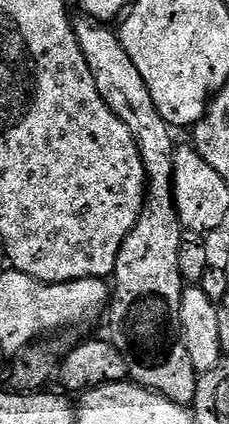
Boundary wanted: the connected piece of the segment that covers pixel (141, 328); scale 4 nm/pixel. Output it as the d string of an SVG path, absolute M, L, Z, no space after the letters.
M77 16L73 18L73 31L75 40L79 40L83 60L87 60L91 76L95 76L95 88L99 88L103 104L107 104L107 108L111 108L111 112L127 124L127 132L131 132L139 148L145 173L145 203L135 228L131 228L127 240L123 240L123 248L119 248L119 260L111 275L113 287L107 307L107 341L119 348L123 360L127 360L132 381L189 408L195 400L199 375L191 364L191 356L187 356L187 344L183 344L179 320L183 289L179 272L179 244L183 227L175 208L173 191L175 130L167 124L167 120L163 120L163 116L159 116L159 108L155 108L155 100L151 100L151 92L139 68L135 68L131 56L127 56L121 35L112 25L98 18Z

